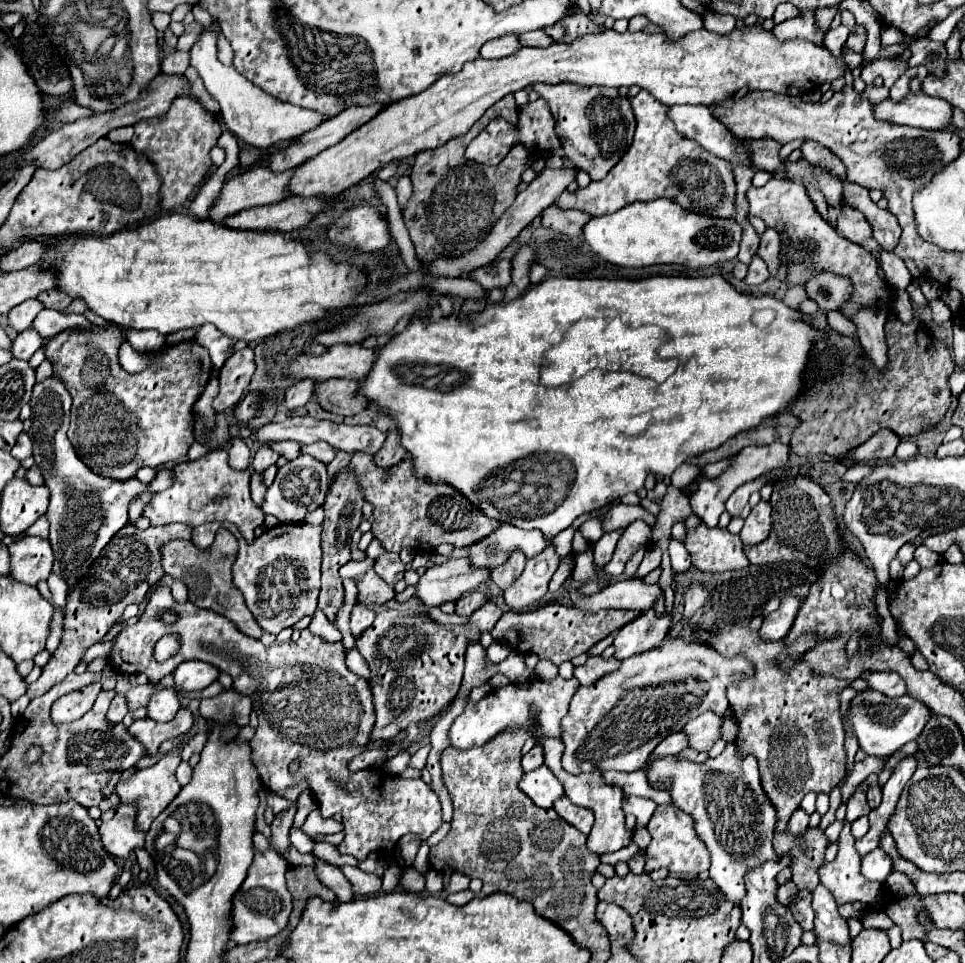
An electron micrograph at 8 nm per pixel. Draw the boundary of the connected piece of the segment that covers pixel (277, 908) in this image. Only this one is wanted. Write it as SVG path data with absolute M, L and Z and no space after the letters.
M269 848L263 854L255 850L255 858L249 868L249 874L233 898L233 926L235 928L233 928L231 940L235 944L267 940L287 928L289 914L293 910L293 898L285 882L287 866L289 866L287 860L281 858L275 850Z

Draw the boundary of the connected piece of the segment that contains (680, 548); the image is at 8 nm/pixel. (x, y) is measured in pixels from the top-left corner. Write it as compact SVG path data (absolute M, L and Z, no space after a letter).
M671 540L671 544L669 544L669 556L671 556L671 566L673 566L673 570L677 574L687 572L693 566L691 556L689 556L689 552L687 552L687 548L685 548L683 542Z

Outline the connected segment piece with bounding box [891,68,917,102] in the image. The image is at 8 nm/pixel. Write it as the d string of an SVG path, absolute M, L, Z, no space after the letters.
M909 68L903 76L897 78L897 82L891 86L891 100L893 102L901 102L901 98L909 94L909 78L913 78L915 74L917 74L917 68Z

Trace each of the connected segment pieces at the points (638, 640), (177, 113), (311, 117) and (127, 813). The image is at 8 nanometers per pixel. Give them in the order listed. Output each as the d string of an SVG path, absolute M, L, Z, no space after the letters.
M643 610L639 618L633 618L615 634L615 658L625 660L635 654L661 646L673 622L673 612L657 614L655 610Z
M181 94L175 98L171 110L163 118L141 120L135 124L135 136L131 146L141 154L147 154L149 162L153 162L159 178L161 178L161 200L159 206L163 210L173 210L183 206L189 196L205 182L207 172L213 162L209 158L209 150L215 146L223 128L215 114L207 112L195 98L189 94Z
M203 30L197 38L197 42L189 50L191 66L201 76L207 92L219 102L221 106L221 118L229 132L233 132L237 138L241 138L245 144L257 146L257 148L269 148L275 142L297 138L307 130L313 130L323 122L321 114L315 114L311 110L303 110L293 104L285 104L269 94L265 94L261 88L253 86L247 78L243 78L235 68L227 68L217 58L217 34L213 30Z
M135 802L119 804L115 816L109 822L101 822L99 834L103 840L103 846L117 858L125 860L135 852L135 848L145 846L145 832L137 830L135 826L137 806Z

